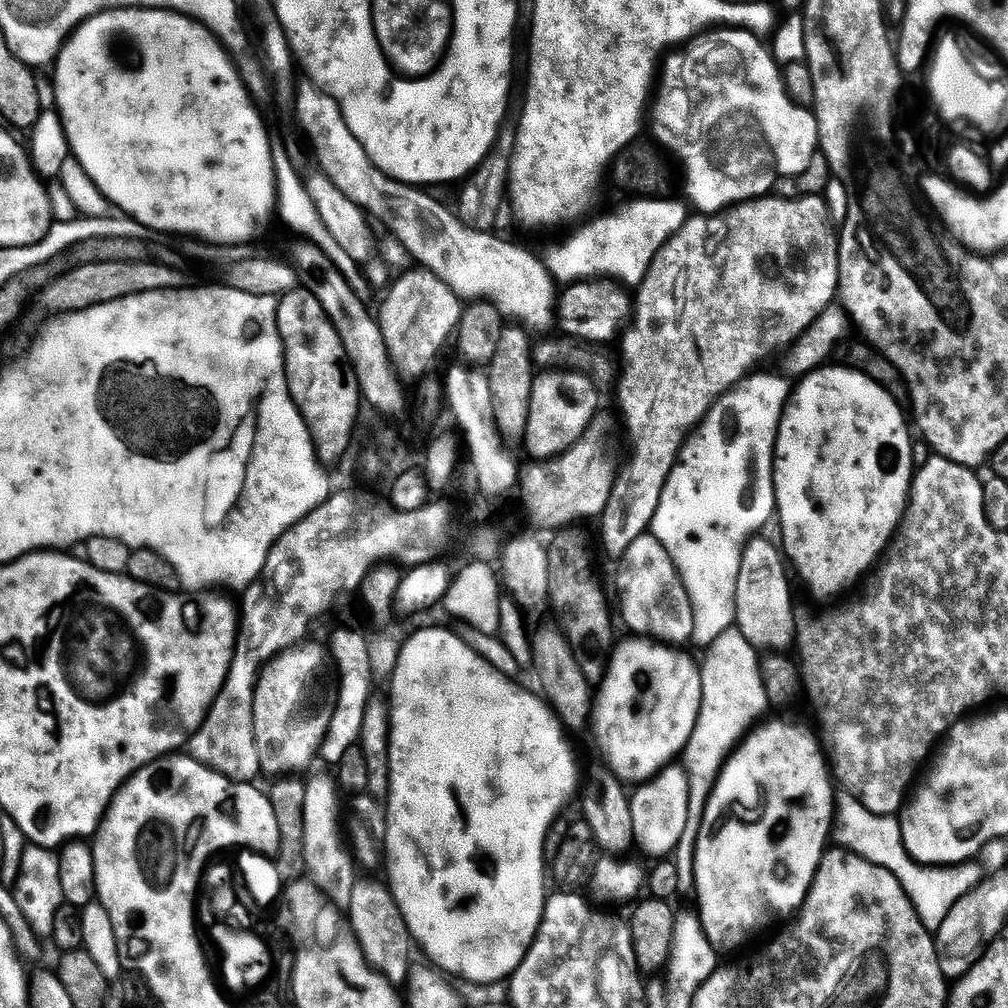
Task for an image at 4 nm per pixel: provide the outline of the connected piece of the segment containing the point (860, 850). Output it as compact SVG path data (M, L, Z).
M843 787L836 793L837 812L835 814L834 836L838 838L837 843L850 852L858 854L867 861L874 862L875 865L880 865L883 868L889 869L898 878L900 885L906 890L908 896L911 898L912 905L914 905L916 913L922 918L924 925L929 931L935 932L940 928L942 921L953 909L955 902L959 898L965 896L970 890L977 887L984 877L984 870L978 866L979 863L969 862L960 865L945 865L945 866L928 866L923 868L917 864L915 860L909 855L905 849L905 844L901 836L900 821L893 816L874 815L872 812L866 810L865 806L849 788Z

